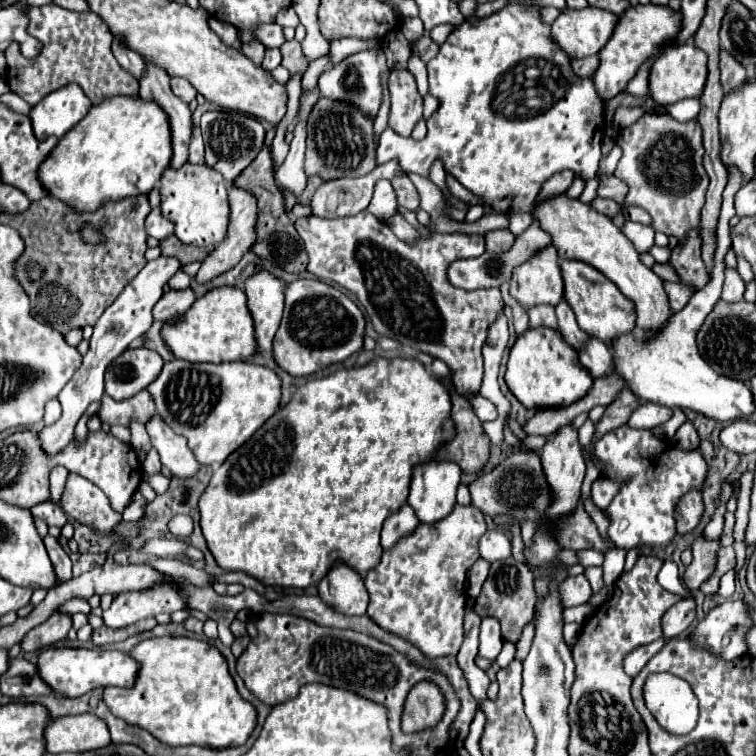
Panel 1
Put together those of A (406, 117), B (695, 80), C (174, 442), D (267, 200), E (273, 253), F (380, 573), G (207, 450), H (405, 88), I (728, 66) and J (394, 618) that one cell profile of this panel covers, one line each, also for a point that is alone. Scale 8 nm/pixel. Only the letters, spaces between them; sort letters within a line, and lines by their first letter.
A H
B
C
D E
F J
G
I

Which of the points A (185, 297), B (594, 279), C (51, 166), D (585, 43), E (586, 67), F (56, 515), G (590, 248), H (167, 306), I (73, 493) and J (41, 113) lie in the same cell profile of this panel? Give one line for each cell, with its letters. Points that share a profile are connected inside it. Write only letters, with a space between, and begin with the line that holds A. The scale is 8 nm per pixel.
A H
B
C
D
E
F
G
I
J

